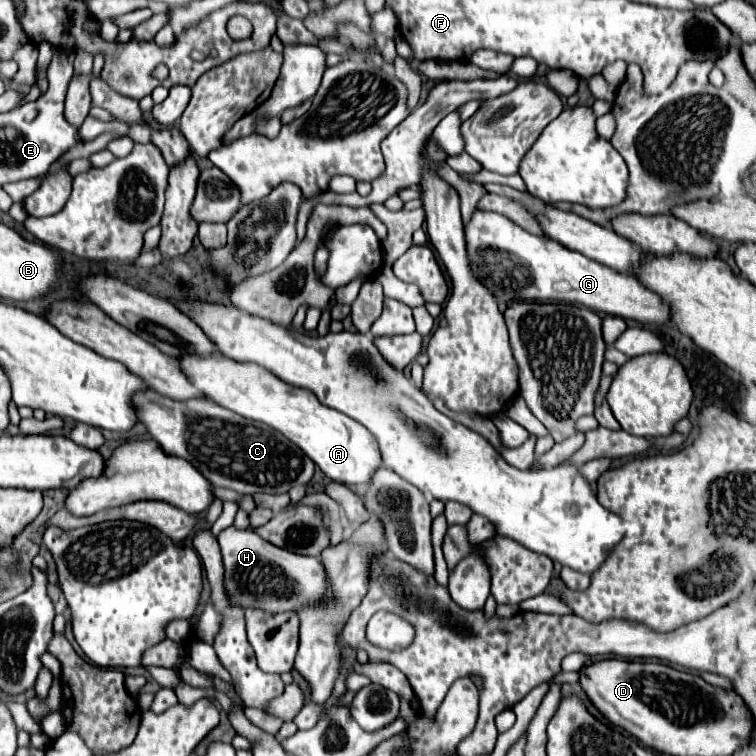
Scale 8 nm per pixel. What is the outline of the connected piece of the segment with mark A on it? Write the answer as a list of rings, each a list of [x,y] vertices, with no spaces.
[[[185,355],[179,359],[185,375],[191,383],[211,401],[227,407],[247,419],[267,423],[275,431],[293,441],[331,481],[343,485],[369,483],[377,467],[381,467],[381,455],[375,439],[357,421],[329,409],[315,399],[315,393],[291,387],[281,379],[275,379],[271,371],[263,371],[257,363],[235,363],[225,355]]]

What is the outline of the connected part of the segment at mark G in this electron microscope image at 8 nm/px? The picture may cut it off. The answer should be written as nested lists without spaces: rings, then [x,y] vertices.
[[[473,211],[471,221],[465,223],[465,243],[467,257],[471,259],[471,273],[497,297],[497,301],[583,305],[595,313],[617,315],[641,323],[669,323],[667,305],[633,275],[623,275],[587,259],[545,235],[533,235],[495,211]]]

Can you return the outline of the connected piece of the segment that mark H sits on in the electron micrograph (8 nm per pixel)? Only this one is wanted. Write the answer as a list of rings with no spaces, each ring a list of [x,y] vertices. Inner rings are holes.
[[[227,527],[217,535],[221,545],[223,563],[225,563],[225,589],[231,603],[247,607],[265,609],[271,613],[297,611],[305,603],[321,601],[329,595],[327,575],[317,557],[295,555],[285,549],[271,545],[253,529],[239,531],[235,527]]]

